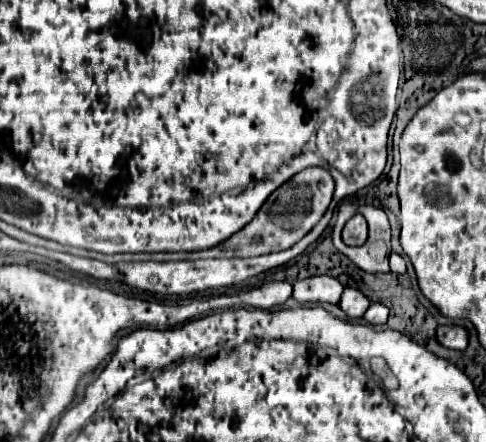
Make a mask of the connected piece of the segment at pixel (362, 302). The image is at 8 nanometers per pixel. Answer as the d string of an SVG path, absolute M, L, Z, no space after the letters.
M350 286L344 288L342 300L340 300L340 308L342 308L348 316L352 316L352 318L364 316L364 312L368 310L368 306L370 306L370 300L368 300L358 288L350 288Z

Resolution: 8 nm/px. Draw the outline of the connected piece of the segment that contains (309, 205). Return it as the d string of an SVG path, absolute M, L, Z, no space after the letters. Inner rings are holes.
M312 166L298 172L292 180L284 182L274 194L268 196L268 200L262 204L258 214L242 232L234 234L226 242L218 244L216 248L200 250L200 252L186 252L184 260L198 260L198 258L250 258L250 256L262 256L270 252L280 252L290 248L294 242L302 240L324 216L334 192L334 180L326 168ZM306 176L312 176L312 184L306 184Z

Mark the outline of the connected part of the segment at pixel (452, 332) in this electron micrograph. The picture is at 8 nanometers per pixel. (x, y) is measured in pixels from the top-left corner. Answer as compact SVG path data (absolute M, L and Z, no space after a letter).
M446 324L436 328L436 338L442 346L454 350L466 350L468 346L468 330L458 324Z

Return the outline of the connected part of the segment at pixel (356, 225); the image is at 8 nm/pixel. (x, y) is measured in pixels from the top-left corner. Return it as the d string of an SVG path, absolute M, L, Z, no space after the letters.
M360 214L352 216L342 230L342 240L348 246L362 246L366 242L366 236L368 236L368 224Z

